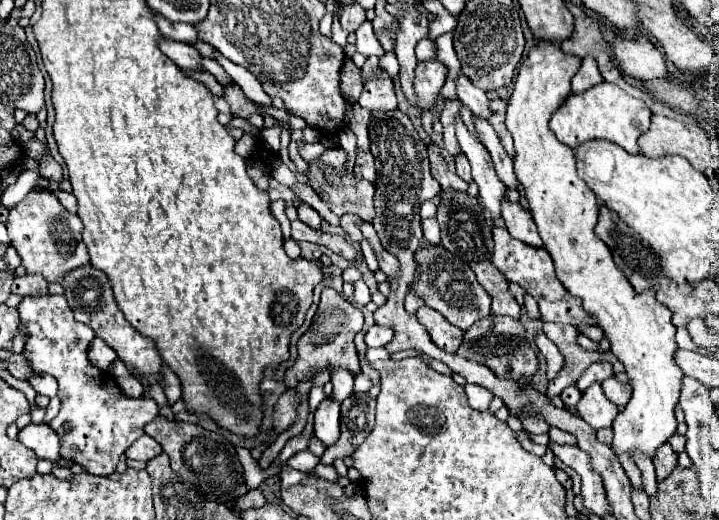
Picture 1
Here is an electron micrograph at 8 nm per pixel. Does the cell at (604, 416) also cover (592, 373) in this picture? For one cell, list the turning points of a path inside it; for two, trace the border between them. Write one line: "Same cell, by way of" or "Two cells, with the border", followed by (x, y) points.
Two cells, with the border (581, 391), (584, 391), (586, 388), (588, 388), (590, 384), (593, 384), (594, 382), (601, 383)

